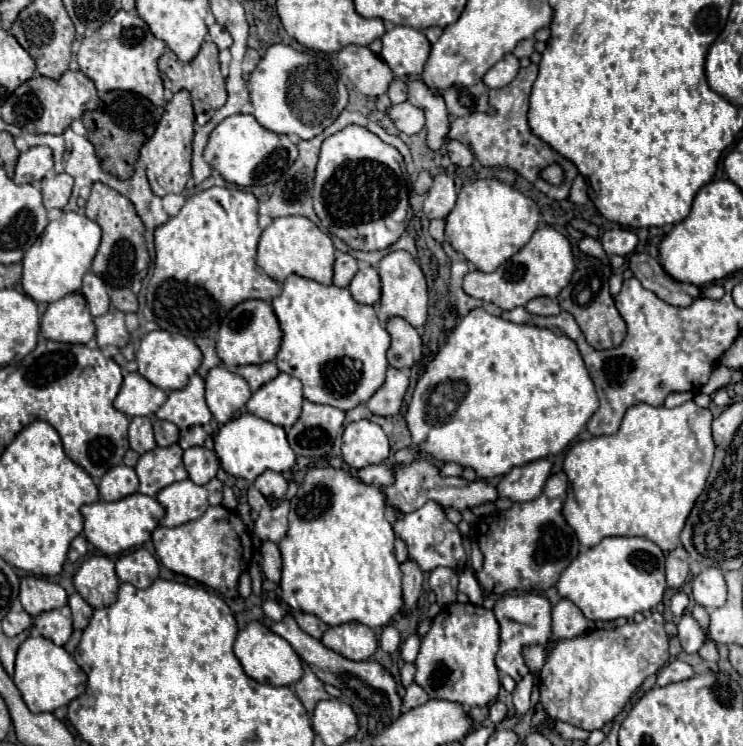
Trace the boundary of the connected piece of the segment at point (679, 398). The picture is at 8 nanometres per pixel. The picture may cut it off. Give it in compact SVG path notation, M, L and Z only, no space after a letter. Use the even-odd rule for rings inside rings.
M674 392L674 394L670 394L670 396L664 400L664 406L666 406L666 408L676 408L676 406L680 406L680 404L692 400L692 398L694 398L694 392Z

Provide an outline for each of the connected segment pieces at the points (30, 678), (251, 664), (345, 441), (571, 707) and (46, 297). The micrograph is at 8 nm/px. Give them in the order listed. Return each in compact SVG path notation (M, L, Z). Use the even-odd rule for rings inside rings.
M30 636L18 648L14 684L22 692L30 712L54 712L56 708L68 706L74 698L84 694L86 674L62 646L56 646L52 640L42 636Z
M250 622L246 630L242 630L234 644L234 654L238 656L244 672L264 684L272 686L288 686L302 678L302 660L294 652L294 648L278 634L274 634L270 628L266 628L260 622Z
M370 420L352 422L342 436L342 458L350 468L380 464L390 456L390 442L382 428Z
M656 610L646 614L642 622L628 622L616 630L594 630L570 640L560 640L540 672L540 702L546 714L554 720L562 720L584 730L598 730L612 722L614 716L626 706L630 696L638 690L638 686L650 674L656 674L668 660L668 634L664 632L664 618Z
M64 212L58 220L52 220L42 236L24 254L22 288L36 302L56 302L66 294L80 292L82 278L90 270L96 250L100 246L100 226L78 212Z

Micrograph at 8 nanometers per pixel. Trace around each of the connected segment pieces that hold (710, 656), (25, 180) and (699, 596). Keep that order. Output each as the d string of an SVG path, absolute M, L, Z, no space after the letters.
M704 642L704 646L700 648L700 656L702 656L704 660L708 660L710 664L716 664L716 662L718 662L716 644L714 644L714 642Z
M34 146L20 154L16 164L16 184L38 184L52 170L52 150L48 146Z
M720 568L702 570L692 580L692 594L694 594L694 600L704 608L724 606L724 602L726 602L724 572Z

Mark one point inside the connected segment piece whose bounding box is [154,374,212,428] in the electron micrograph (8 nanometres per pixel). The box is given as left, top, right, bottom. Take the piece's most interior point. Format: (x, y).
(186, 407)

